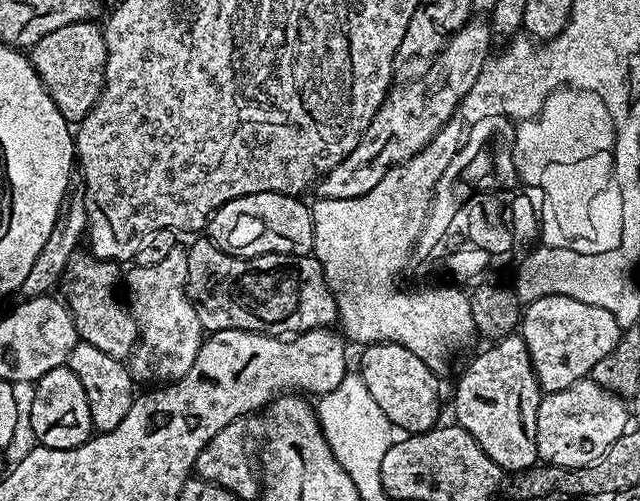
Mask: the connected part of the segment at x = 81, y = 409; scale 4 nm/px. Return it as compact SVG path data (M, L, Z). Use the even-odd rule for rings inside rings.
M67 364L46 372L34 384L32 403L26 406L26 426L32 429L35 441L46 448L78 448L94 431L90 420L90 404L86 404L86 391L78 376Z

